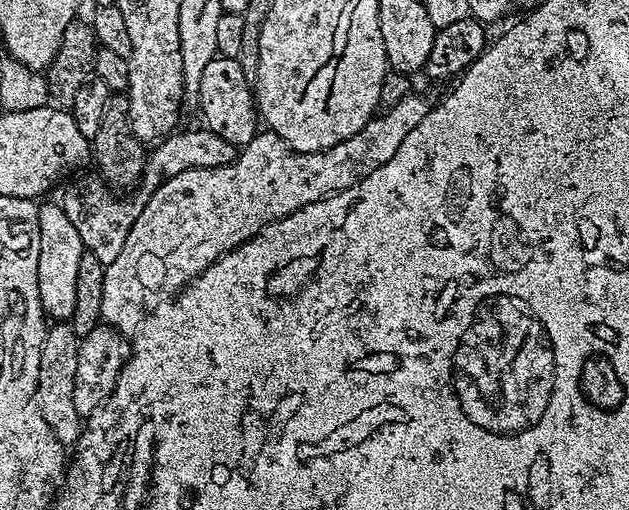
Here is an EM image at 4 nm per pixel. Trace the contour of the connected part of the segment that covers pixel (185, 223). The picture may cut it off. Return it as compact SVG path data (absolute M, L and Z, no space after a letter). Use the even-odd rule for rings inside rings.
M410 93L403 97L403 101L388 108L384 112L386 115L381 113L370 119L369 124L355 137L331 149L315 153L293 151L274 131L261 129L254 139L240 148L232 163L222 167L188 167L186 171L168 176L146 198L149 200L146 201L145 208L136 212L131 233L127 233L127 241L119 257L115 257L115 261L111 261L105 268L101 306L104 322L121 333L125 333L128 327L136 328L139 323L137 315L146 314L145 306L165 286L181 289L192 284L197 276L212 267L216 259L258 235L268 224L285 219L301 207L311 205L326 195L336 195L337 192L363 181L365 177L375 173L375 169L387 165L387 161L391 161L395 153L399 153L399 145L403 145L407 133L411 133L411 129L415 129L415 125L419 125L419 121L427 117L429 110L431 103L417 93Z

